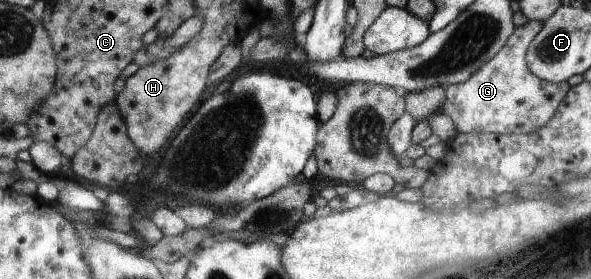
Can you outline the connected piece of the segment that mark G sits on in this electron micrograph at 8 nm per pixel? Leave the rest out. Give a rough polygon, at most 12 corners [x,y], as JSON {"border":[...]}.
{"border":[[539,21],[516,28],[440,108],[457,133],[524,135],[570,90],[526,63]]}

